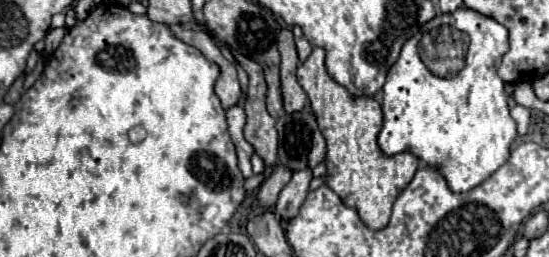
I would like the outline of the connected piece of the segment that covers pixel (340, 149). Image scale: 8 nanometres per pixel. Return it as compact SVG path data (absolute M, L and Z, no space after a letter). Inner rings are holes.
M315 47L305 63L297 69L297 79L309 95L319 129L327 139L327 185L349 207L355 207L359 217L369 229L381 229L391 219L391 207L399 191L411 181L419 167L419 159L413 153L397 153L395 157L383 155L377 143L381 131L381 105L375 97L355 97L325 69L325 51Z

